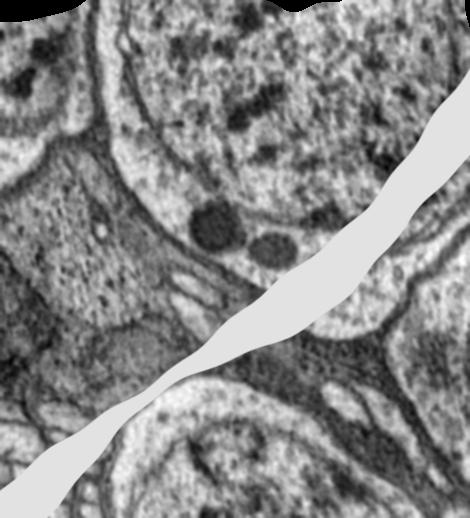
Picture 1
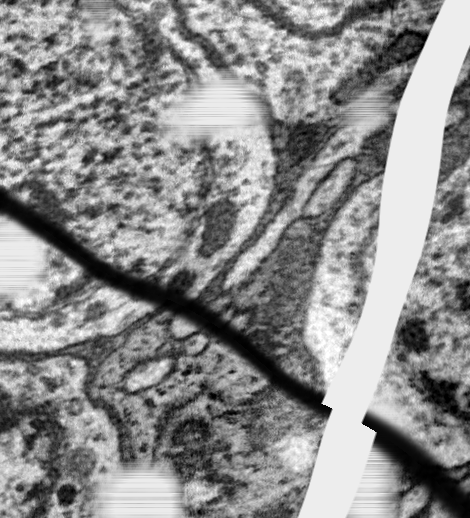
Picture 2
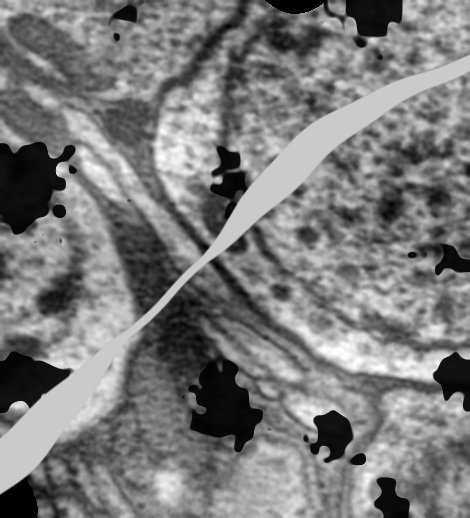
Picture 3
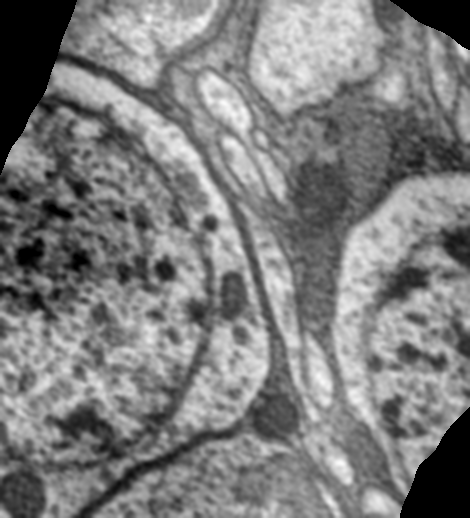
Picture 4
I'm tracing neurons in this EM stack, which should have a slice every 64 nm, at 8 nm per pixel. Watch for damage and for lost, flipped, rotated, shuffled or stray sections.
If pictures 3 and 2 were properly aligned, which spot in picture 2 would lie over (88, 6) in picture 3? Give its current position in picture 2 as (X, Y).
(346, 18)

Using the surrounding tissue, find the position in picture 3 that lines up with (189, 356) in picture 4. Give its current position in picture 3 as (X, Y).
(231, 143)

